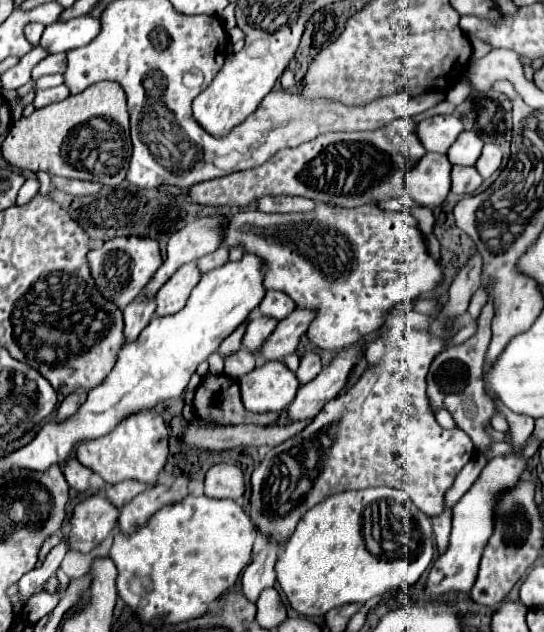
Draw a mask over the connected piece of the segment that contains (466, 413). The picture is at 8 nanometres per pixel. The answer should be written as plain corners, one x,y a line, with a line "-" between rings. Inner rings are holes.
488,300
488,304
484,306
484,310
478,318
478,332
468,342
442,350
432,360
432,366
430,366
430,372
426,378
428,380
428,400
430,400
432,412
446,408
454,416
458,428
462,428
472,438
476,450
480,450
480,452
484,452
492,444
484,426
496,414
494,400
490,400
490,396
484,390
484,356
486,356
486,350
490,344
492,314
494,314
492,300

